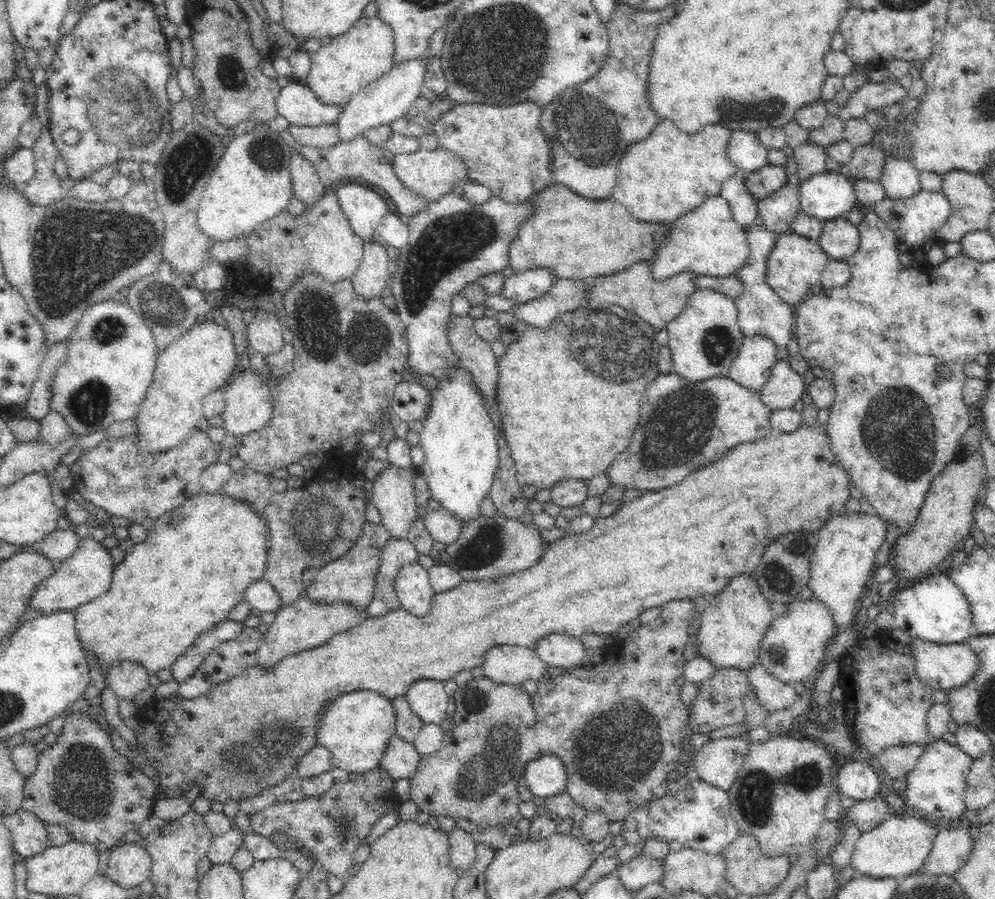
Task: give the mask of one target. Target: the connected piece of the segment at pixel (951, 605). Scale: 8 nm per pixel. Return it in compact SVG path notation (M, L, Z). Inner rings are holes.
M931 572L903 584L893 604L895 628L909 634L910 638L936 644L956 644L964 643L970 637L970 628L973 626L970 604L960 588L944 572Z

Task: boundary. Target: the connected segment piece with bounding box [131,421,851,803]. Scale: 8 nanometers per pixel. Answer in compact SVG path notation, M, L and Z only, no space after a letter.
M818 421L811 426L804 423L800 424L798 430L794 432L777 432L754 442L740 443L714 463L692 472L680 483L669 488L662 488L662 490L643 493L632 502L626 502L626 504L614 510L612 516L608 516L608 518L599 516L596 518L590 530L586 530L582 534L569 534L564 538L555 540L552 544L548 544L544 556L541 556L534 566L526 570L516 571L501 579L463 580L456 588L452 588L448 592L442 592L442 594L435 594L432 600L432 608L425 615L416 616L414 613L399 607L382 616L369 616L366 620L360 622L358 626L334 635L330 640L316 648L288 654L271 669L264 669L262 665L258 664L246 667L234 678L217 684L215 687L210 688L205 695L198 698L186 699L178 692L172 693L168 698L154 698L143 708L141 713L136 714L141 730L136 732L136 744L131 744L132 750L136 754L144 756L146 762L150 766L154 766L154 770L158 772L159 778L154 782L156 799L185 795L193 784L197 784L199 794L211 802L215 800L225 803L229 800L240 801L256 796L263 789L276 786L286 778L296 777L298 758L304 756L314 746L319 745L316 729L318 728L318 718L322 716L326 706L332 700L336 700L338 696L354 691L372 691L378 692L386 698L394 699L398 696L404 696L408 692L409 686L412 686L417 680L432 679L444 682L456 676L460 670L470 671L472 668L480 666L484 654L494 646L512 644L532 649L540 638L548 634L569 634L579 639L586 633L601 634L602 636L616 634L621 626L638 618L639 614L646 609L661 608L665 603L674 600L696 600L704 596L716 596L718 592L722 592L722 588L726 588L726 583L734 575L753 574L756 566L759 565L764 549L772 541L778 540L780 536L784 536L788 532L810 532L815 534L826 524L826 520L830 520L832 516L844 511L846 502L851 496L849 484L850 478L847 472L837 464L827 434L825 430L821 429Z

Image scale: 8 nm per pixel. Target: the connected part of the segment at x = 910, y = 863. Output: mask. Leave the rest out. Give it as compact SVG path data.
M890 814L876 828L860 835L850 858L850 869L856 877L866 875L874 878L894 877L899 880L916 873L930 854L940 827L938 822L926 818Z

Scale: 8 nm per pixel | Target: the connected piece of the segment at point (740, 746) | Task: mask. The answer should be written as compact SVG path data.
M740 736L707 741L693 756L691 774L728 792L742 768L748 745Z

